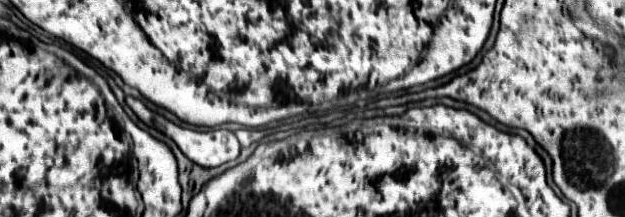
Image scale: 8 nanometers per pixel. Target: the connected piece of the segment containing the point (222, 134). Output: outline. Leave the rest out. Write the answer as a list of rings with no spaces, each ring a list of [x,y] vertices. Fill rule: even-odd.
[[[127,97],[125,101],[127,101],[127,105],[133,109],[133,113],[135,113],[145,125],[155,127],[155,129],[159,129],[161,133],[165,133],[169,139],[173,139],[173,141],[177,143],[177,147],[183,151],[183,155],[185,155],[187,159],[191,159],[193,163],[197,163],[197,165],[201,165],[201,167],[219,167],[219,165],[223,165],[223,163],[233,161],[233,159],[239,157],[241,145],[239,145],[237,137],[235,137],[231,131],[227,131],[227,129],[209,129],[209,131],[183,129],[183,127],[175,125],[173,121],[165,119],[163,115],[153,113],[143,101],[139,101],[139,99],[135,99],[135,97]]]

